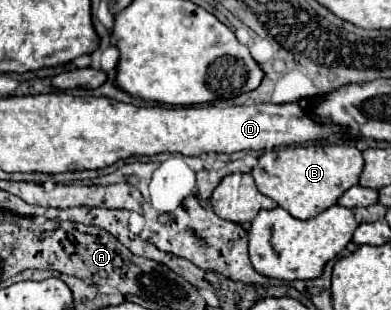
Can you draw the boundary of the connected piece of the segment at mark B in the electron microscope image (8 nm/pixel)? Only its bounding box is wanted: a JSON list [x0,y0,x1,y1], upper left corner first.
[251,144,363,220]

